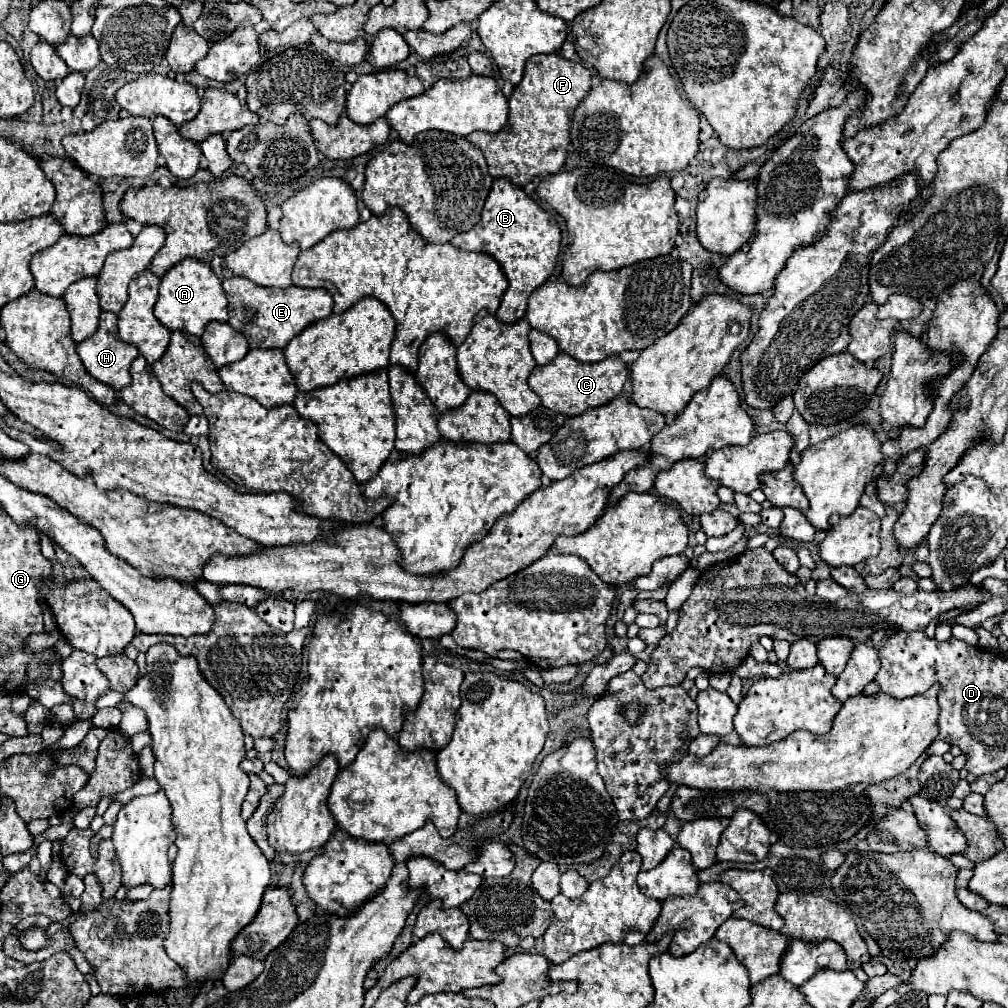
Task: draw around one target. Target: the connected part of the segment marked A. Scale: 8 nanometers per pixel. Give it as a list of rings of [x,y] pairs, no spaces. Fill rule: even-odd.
[[[187,257],[173,265],[159,287],[159,299],[155,303],[155,317],[169,331],[187,331],[191,335],[203,335],[209,321],[227,321],[227,297],[221,287],[221,279],[207,263]]]

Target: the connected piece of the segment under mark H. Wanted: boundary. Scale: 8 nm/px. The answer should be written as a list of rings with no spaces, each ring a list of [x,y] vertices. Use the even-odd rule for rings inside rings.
[[[103,311],[101,317],[99,317],[99,327],[95,331],[93,337],[77,343],[77,353],[85,365],[85,369],[95,377],[99,379],[101,383],[113,387],[115,391],[121,391],[125,385],[131,383],[131,375],[129,375],[129,367],[133,363],[133,359],[139,355],[137,347],[131,345],[131,343],[125,343],[123,339],[119,339],[119,333],[117,333],[117,315],[115,313],[109,313],[109,311]]]

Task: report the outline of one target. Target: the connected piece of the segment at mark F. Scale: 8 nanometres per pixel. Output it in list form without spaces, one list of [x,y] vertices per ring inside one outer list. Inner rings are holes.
[[[555,53],[527,59],[525,75],[509,97],[507,125],[497,133],[475,131],[469,135],[469,141],[483,151],[491,177],[507,177],[515,185],[525,187],[537,175],[557,173],[567,159],[573,113],[589,91],[591,73],[581,63]]]

